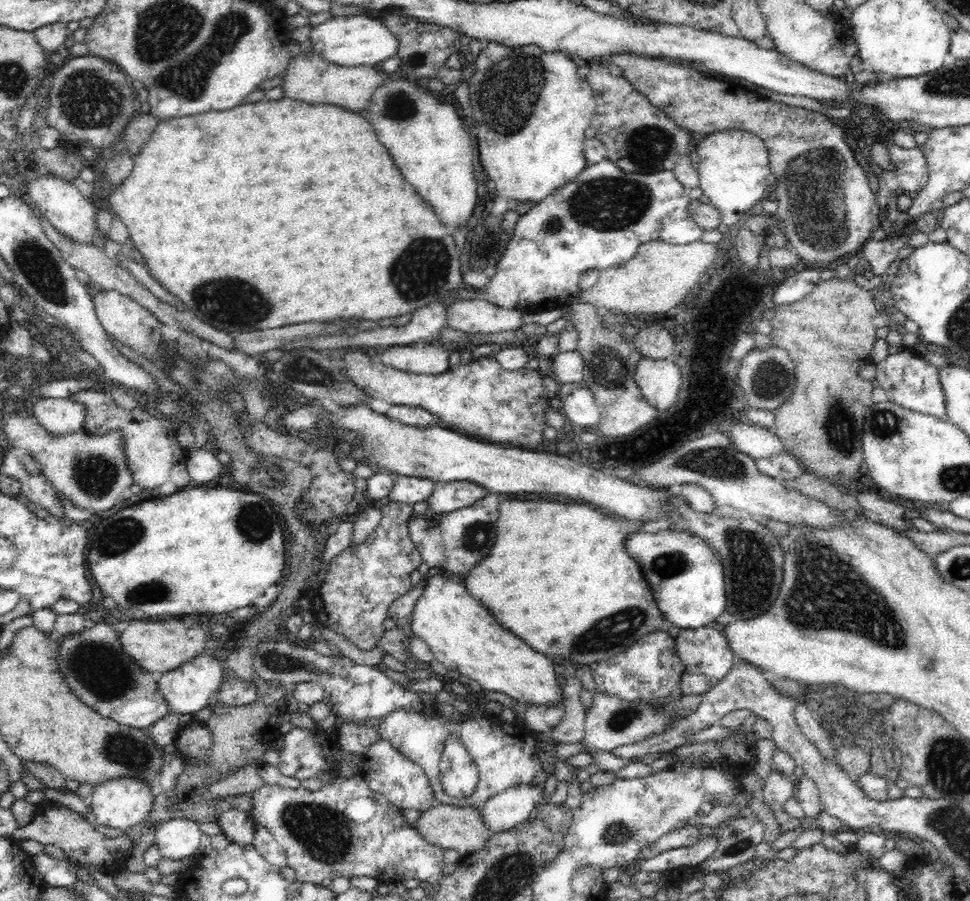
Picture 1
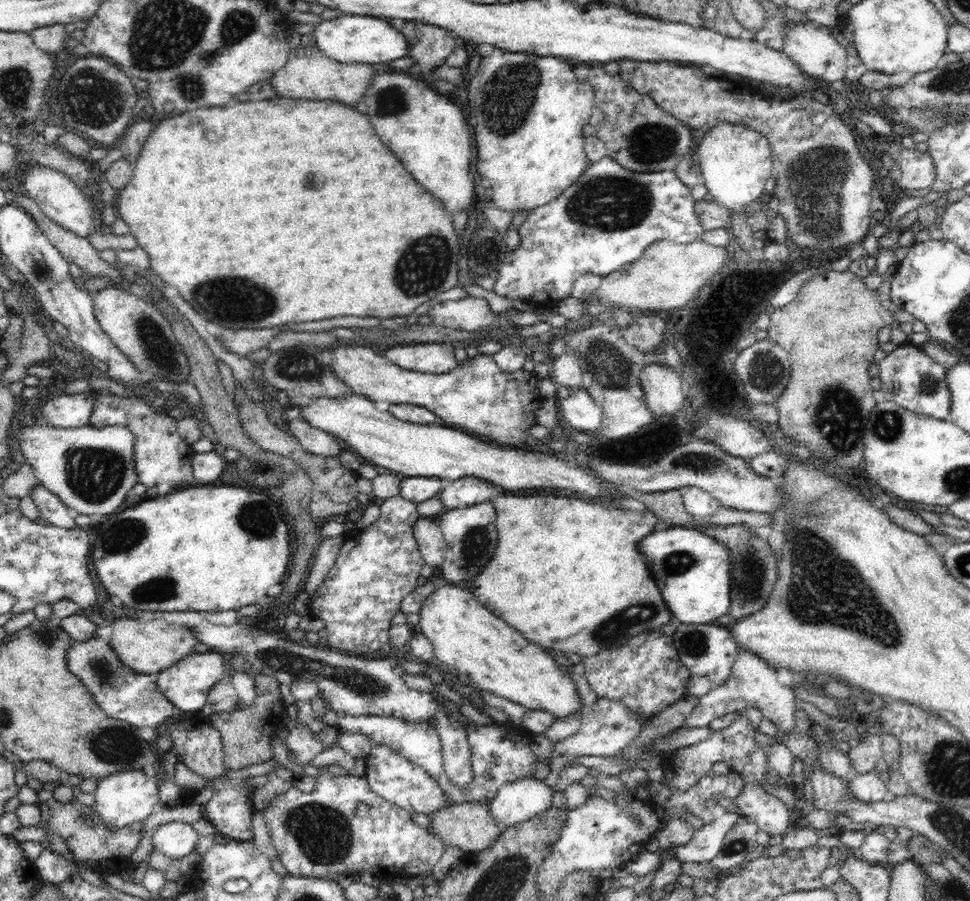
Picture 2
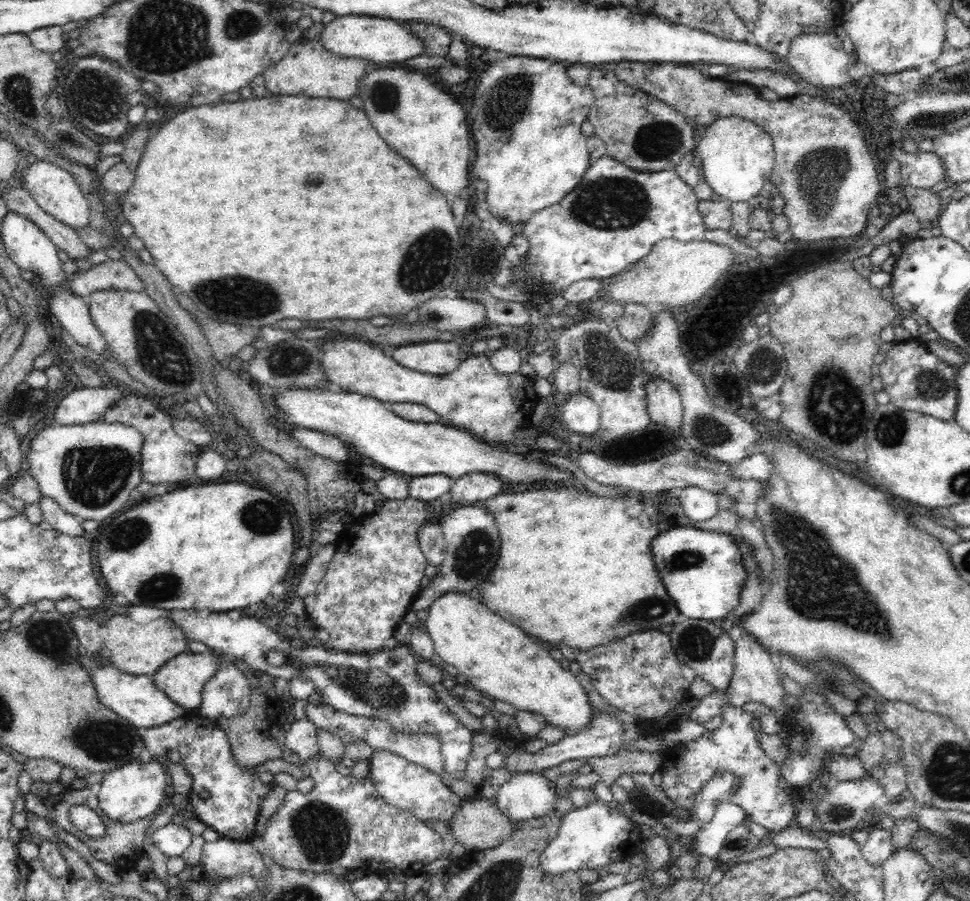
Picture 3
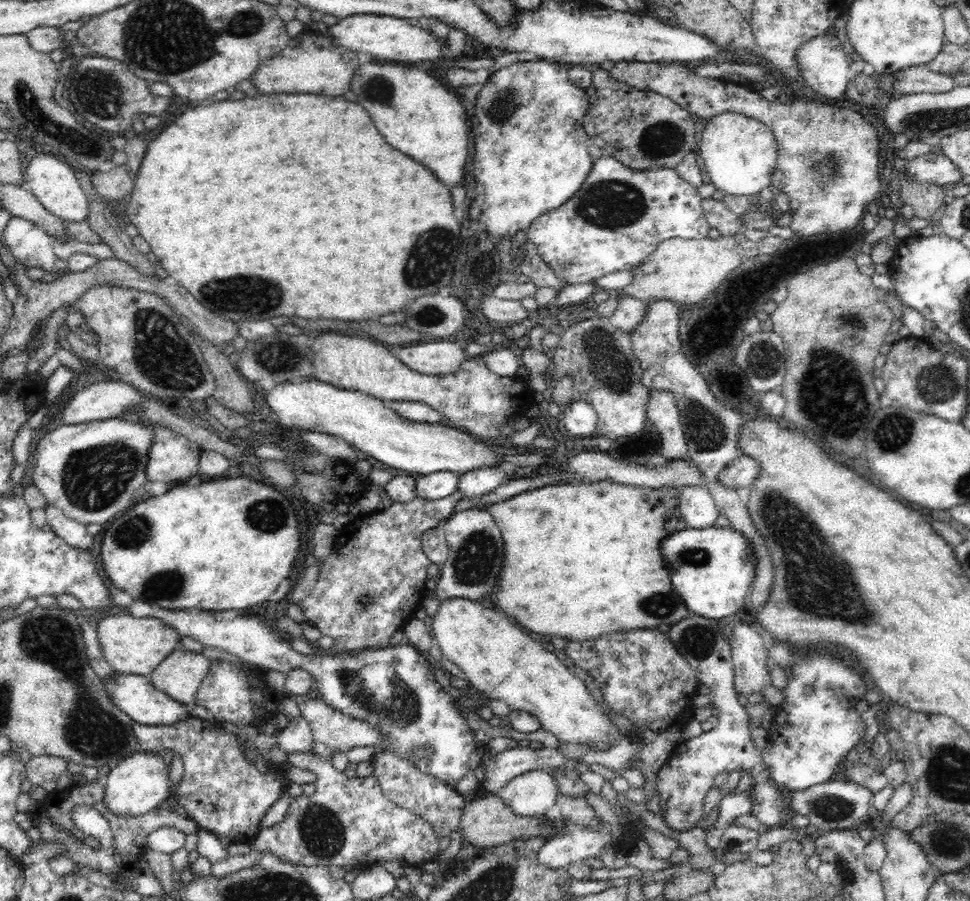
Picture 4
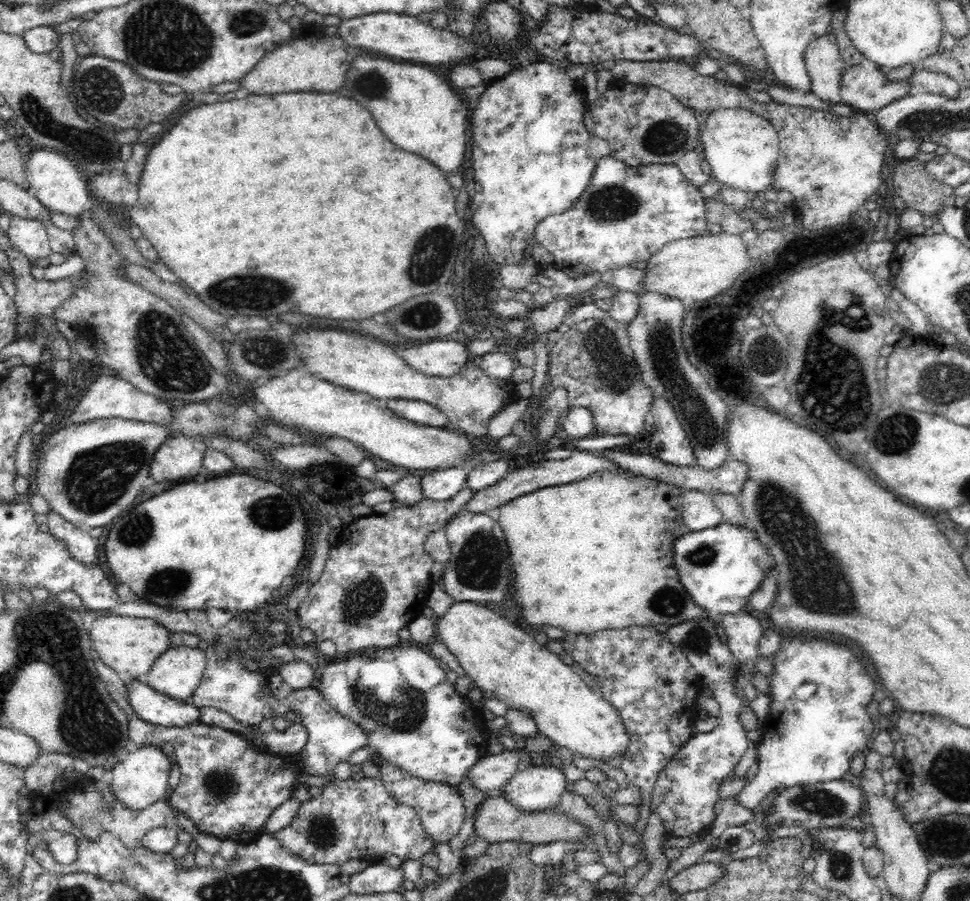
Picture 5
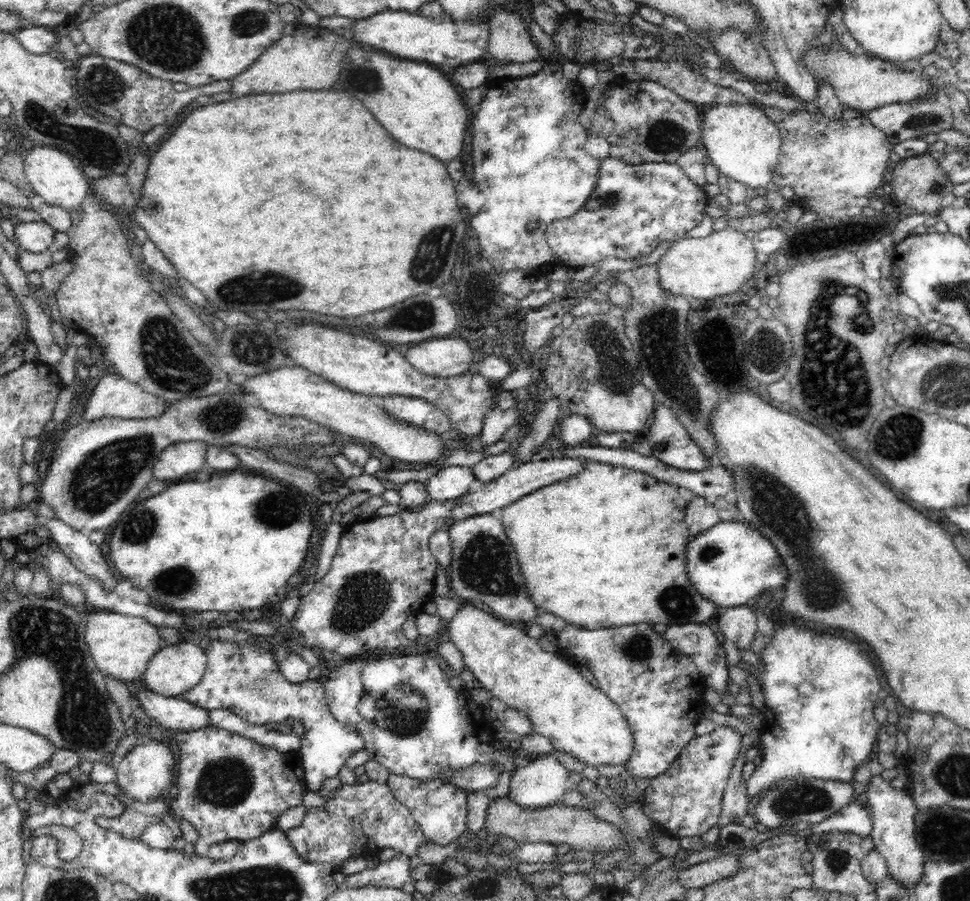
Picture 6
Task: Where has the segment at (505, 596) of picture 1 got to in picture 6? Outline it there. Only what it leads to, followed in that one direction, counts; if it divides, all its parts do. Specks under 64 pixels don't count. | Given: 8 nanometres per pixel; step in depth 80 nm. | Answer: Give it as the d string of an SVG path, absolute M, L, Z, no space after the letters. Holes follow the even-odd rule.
M588 462L572 478L568 477L560 482L554 482L540 487L535 492L510 503L503 508L501 522L504 525L508 538L512 541L517 554L520 572L523 574L528 594L532 602L536 602L538 612L550 612L558 618L562 618L566 624L572 626L584 626L588 630L596 630L596 626L614 627L626 626L626 624L644 623L648 625L666 624L700 624L706 623L713 625L715 616L715 605L707 598L704 598L699 590L691 584L690 574L687 573L687 542L692 537L688 527L683 522L685 517L685 504L687 502L681 496L679 486L664 482L654 478L644 471L632 470L624 466L616 466L612 463Z

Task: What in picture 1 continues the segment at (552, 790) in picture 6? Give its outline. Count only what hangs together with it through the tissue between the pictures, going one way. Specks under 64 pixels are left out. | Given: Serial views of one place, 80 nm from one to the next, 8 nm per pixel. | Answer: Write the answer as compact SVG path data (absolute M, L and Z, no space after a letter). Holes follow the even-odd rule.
M532 783L518 784L489 798L481 810L481 816L488 833L497 834L526 822L536 806L547 801L543 798L542 787Z

